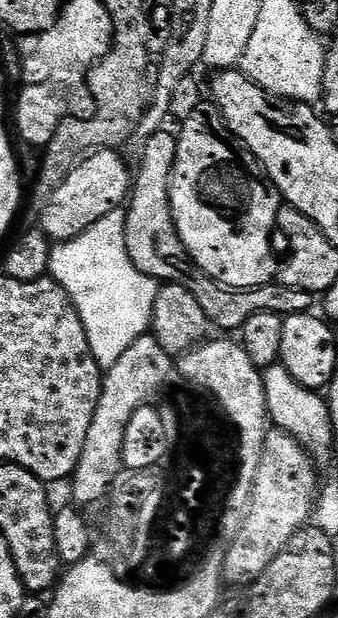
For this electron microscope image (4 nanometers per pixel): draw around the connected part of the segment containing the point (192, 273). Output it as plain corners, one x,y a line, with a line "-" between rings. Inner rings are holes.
163,128
154,132
142,142
144,151
140,154
140,167
135,167
134,181
130,197
126,202
126,252
130,252
132,263
146,276
155,278
157,282
183,282
188,291
202,304
202,312
206,312
209,323
220,332
239,332
246,320
258,312
274,312
281,316
308,312
313,309
313,295
305,290
295,290
289,286
269,284
253,290
233,290
227,286
207,278
192,262
186,252
182,240
178,236
178,228
174,224
174,216
170,208
170,176
176,159
176,134

